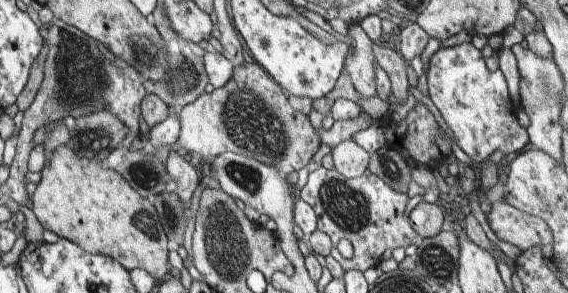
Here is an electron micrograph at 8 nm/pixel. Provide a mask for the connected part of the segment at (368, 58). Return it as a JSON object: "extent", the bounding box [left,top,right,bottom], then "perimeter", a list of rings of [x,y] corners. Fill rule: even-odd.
{"extent":[345,23,376,98],"perimeter":[[[359,23],[354,25],[351,52],[346,56],[345,72],[349,74],[355,90],[365,98],[375,97],[376,56],[373,53],[373,42],[362,30]]]}

